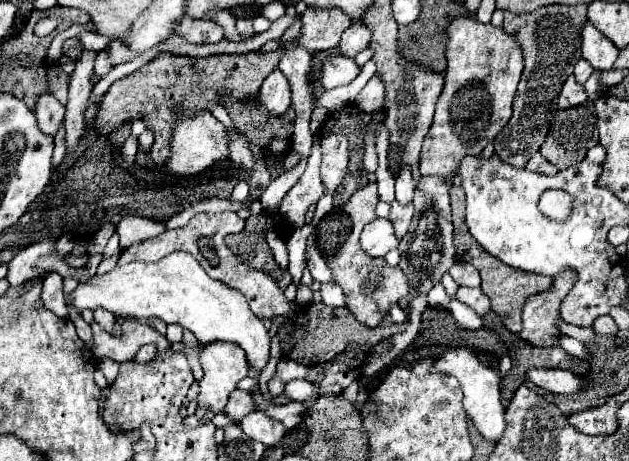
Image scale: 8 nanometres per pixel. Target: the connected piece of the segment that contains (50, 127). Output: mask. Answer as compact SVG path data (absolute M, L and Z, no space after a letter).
M41 94L35 102L35 116L37 116L41 132L55 136L61 120L65 116L65 106L61 106L59 100L55 100L55 96Z

